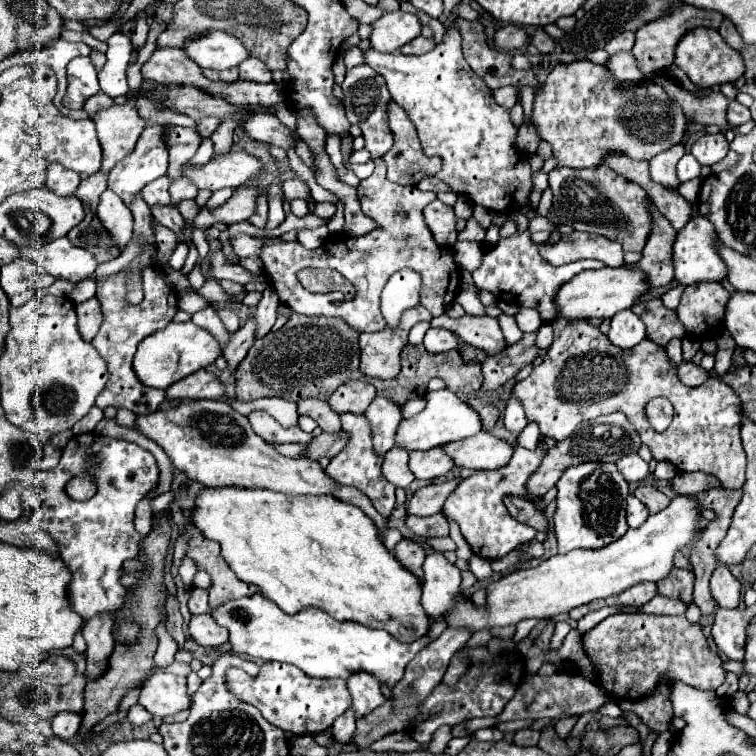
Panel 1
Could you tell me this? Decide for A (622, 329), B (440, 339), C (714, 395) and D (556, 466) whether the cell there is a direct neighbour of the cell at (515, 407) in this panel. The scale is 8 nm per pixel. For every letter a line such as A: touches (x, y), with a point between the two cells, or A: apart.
A: apart
B: apart
C: touches (521, 405)
D: apart

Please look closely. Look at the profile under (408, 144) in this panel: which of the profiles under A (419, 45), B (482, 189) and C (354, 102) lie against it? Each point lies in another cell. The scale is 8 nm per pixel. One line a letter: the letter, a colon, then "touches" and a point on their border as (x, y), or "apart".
A: apart
B: touches (418, 137)
C: touches (389, 129)

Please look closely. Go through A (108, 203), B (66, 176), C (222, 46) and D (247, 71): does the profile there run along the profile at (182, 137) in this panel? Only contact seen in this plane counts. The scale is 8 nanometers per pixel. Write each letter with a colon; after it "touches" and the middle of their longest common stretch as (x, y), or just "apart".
A: apart
B: apart
C: apart
D: apart

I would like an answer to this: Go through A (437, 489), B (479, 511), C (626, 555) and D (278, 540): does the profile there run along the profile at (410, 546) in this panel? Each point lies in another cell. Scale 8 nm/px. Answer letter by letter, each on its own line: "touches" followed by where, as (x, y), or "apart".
A: apart
B: apart
C: touches (422, 567)
D: touches (405, 566)

